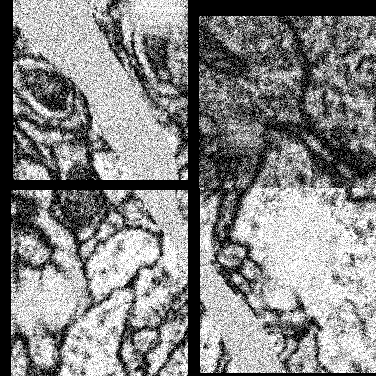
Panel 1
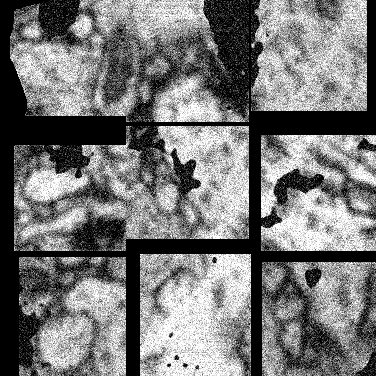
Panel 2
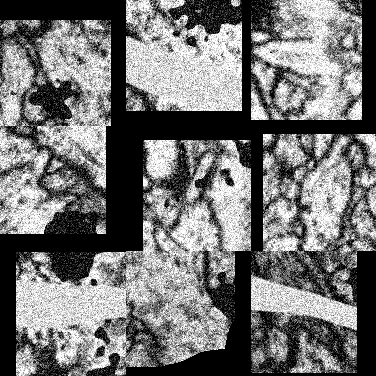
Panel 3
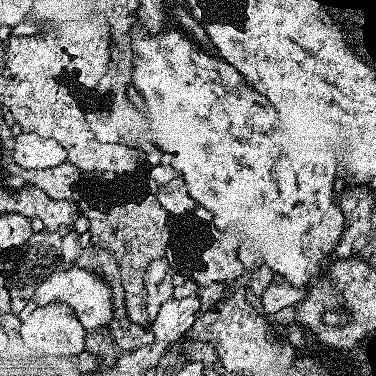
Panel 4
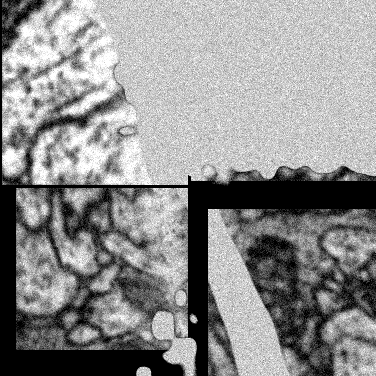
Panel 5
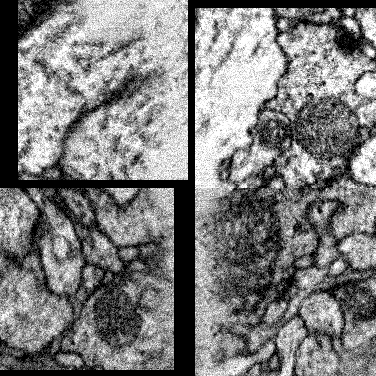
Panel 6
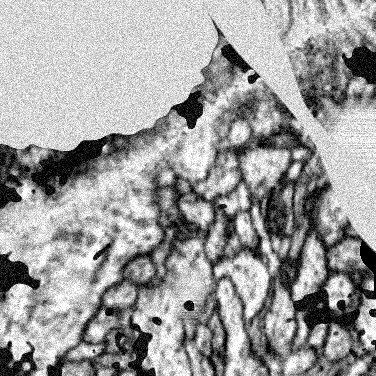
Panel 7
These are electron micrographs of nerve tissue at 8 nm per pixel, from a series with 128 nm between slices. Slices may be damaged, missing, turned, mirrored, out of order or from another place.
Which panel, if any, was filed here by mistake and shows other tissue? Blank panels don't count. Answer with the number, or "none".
none

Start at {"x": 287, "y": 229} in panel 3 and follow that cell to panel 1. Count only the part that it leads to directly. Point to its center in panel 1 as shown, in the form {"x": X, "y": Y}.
{"x": 144, "y": 341}

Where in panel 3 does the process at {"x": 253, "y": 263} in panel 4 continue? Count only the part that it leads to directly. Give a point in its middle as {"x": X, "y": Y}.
{"x": 354, "y": 154}

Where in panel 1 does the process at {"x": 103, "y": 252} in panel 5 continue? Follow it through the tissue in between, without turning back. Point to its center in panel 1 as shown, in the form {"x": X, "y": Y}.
{"x": 252, "y": 272}

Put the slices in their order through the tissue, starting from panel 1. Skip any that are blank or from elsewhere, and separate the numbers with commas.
1, 7, 3, 2, 4, 5, 6

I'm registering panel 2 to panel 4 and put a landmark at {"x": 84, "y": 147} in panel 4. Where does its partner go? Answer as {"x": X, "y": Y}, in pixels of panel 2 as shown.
{"x": 95, "y": 175}

